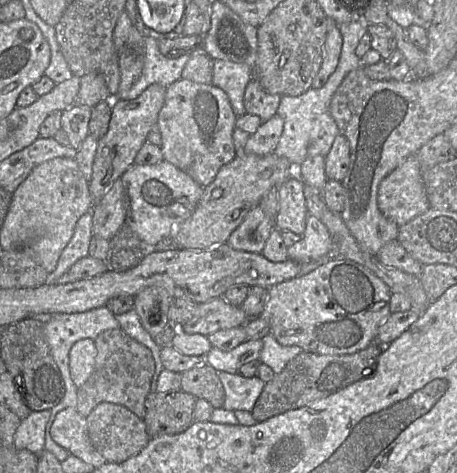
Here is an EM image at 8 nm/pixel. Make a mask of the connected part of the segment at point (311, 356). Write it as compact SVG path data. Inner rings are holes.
M373 342L363 350L345 355L323 355L302 351L291 359L280 373L265 383L251 412L253 418L258 423L262 422L314 400L325 398L360 380L374 368L383 347Z

